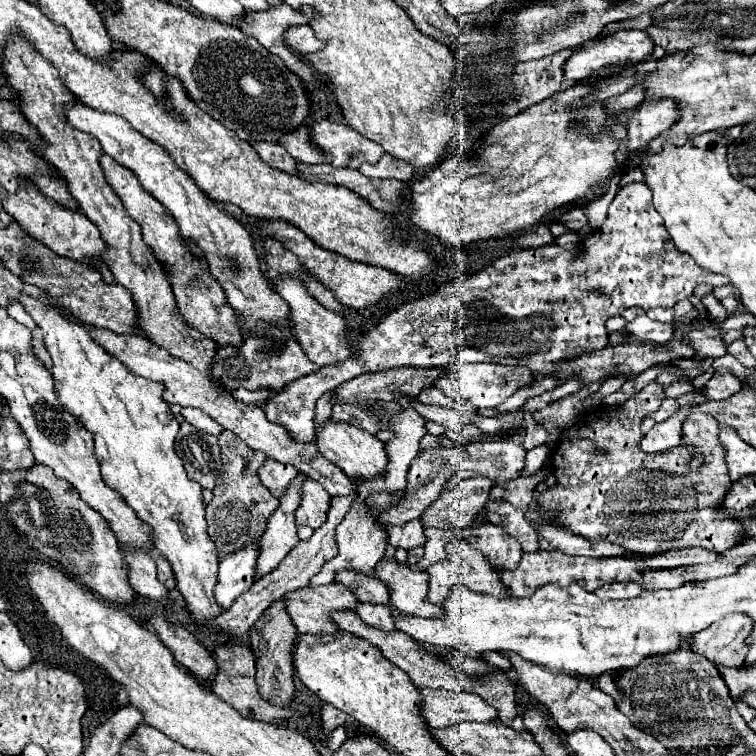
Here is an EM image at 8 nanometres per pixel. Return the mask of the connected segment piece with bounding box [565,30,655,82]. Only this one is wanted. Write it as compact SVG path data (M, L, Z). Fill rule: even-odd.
M619 30L619 32L615 32L613 36L601 40L599 44L587 42L583 50L575 52L575 54L571 56L571 60L567 62L565 80L569 80L569 82L575 82L575 80L589 80L593 74L605 76L603 68L611 66L613 70L615 70L615 68L619 70L619 66L623 66L627 60L633 62L633 64L643 62L643 60L653 52L653 48L655 48L655 44L653 44L653 40L651 40L645 32L639 32L639 30Z

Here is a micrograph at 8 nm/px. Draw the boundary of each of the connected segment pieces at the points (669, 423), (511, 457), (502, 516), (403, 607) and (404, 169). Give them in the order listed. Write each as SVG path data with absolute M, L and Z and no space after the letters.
M685 404L679 406L675 410L675 414L671 418L667 418L661 424L655 424L639 442L639 448L647 454L659 454L665 450L671 450L673 446L679 444L681 438L681 424L683 420L689 416L689 412L695 408L697 404Z
M471 442L465 446L455 446L455 448L433 448L433 450L425 450L419 452L419 456L415 456L415 460L411 462L409 468L409 486L407 486L407 500L403 500L403 504L399 504L399 508L391 508L387 512L383 512L383 516L379 516L379 524L389 530L391 526L399 526L405 524L409 520L419 518L425 508L435 502L441 492L443 492L443 484L457 472L461 470L475 470L483 476L487 476L489 480L497 482L499 486L507 484L509 480L517 478L519 472L523 470L525 462L525 448L521 444L513 444L513 442Z
M489 498L487 516L493 526L499 526L509 536L513 536L521 544L523 552L537 552L539 550L539 536L535 534L535 528L525 522L521 508L511 506L503 498Z
M383 558L375 566L375 576L389 588L391 604L409 616L433 616L441 618L443 608L433 606L425 600L427 596L427 574L415 572L409 566L399 566L395 560Z
M383 154L377 164L361 164L359 170L361 170L365 176L379 178L379 180L395 178L395 180L407 182L407 180L413 178L413 168L411 168L411 164L407 164L407 162L403 162L403 160L393 160L393 158L387 156L387 154Z

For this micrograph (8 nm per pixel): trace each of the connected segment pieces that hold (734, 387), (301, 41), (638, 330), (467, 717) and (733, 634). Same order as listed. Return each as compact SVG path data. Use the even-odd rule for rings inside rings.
M719 368L715 370L715 374L711 376L711 380L703 386L703 396L707 400L725 400L727 396L731 396L731 392L739 390L739 378L735 378L727 368Z
M291 26L285 32L285 42L299 54L313 54L325 48L325 40L317 38L311 26Z
M637 316L633 322L627 324L627 330L639 340L653 340L657 344L669 342L675 334L673 324L663 324L663 322L651 320L649 316Z
M421 690L423 716L431 728L447 728L459 722L499 722L497 710L491 708L479 694Z
M743 614L727 616L721 626L709 626L707 630L695 634L691 638L691 650L701 654L711 664L721 666L739 666L743 660L743 652L739 652L745 644L745 638L753 630L753 620ZM737 650L737 652L735 652Z

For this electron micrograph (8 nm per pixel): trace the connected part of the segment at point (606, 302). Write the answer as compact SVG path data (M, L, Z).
M631 182L617 190L605 224L589 238L581 240L579 246L563 250L557 244L549 244L537 250L511 252L465 280L441 284L435 294L403 304L379 326L369 330L351 360L335 364L335 368L319 368L317 372L291 380L263 408L269 420L285 424L289 432L295 432L297 440L313 440L317 398L363 372L379 372L401 366L435 368L465 362L503 362L509 366L525 364L533 374L553 374L557 364L583 352L595 352L607 344L605 322L609 316L621 314L631 306L641 306L643 310L655 306L671 308L675 302L691 298L693 288L699 284L723 286L727 280L699 268L691 256L675 248L671 236L667 236L659 212L651 204L649 186L645 182Z

